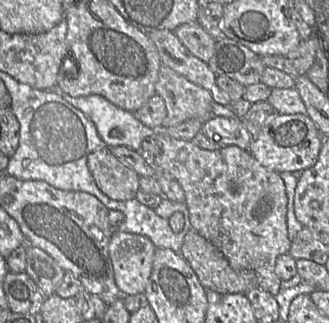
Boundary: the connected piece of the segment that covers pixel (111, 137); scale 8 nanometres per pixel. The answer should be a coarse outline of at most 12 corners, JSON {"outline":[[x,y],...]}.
{"outline":[[60,94],[96,125],[108,147],[140,151],[158,132],[100,95]]}

